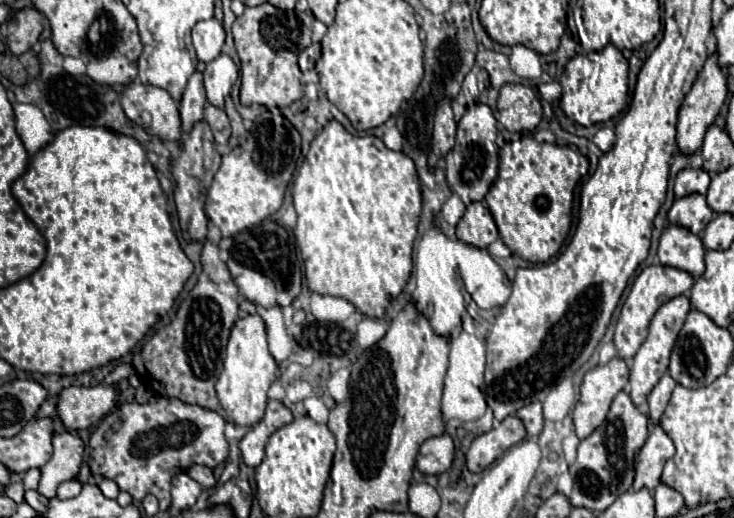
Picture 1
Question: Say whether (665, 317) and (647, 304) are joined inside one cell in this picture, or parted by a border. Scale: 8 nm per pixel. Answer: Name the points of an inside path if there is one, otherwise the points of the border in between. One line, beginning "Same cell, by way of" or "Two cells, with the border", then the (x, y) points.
Two cells, with the border (629, 362), (634, 358), (638, 349), (646, 340), (650, 321), (656, 314), (656, 311), (666, 301), (688, 294)

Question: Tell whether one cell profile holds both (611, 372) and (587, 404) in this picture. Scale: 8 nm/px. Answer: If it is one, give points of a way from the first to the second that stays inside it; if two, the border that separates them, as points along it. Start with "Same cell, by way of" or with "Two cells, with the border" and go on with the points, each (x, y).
Same cell, by way of (604, 390)

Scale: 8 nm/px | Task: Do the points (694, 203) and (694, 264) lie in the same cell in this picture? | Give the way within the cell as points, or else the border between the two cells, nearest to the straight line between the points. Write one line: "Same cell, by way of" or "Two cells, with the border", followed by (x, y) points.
Two cells, with the border (668, 223), (683, 225), (684, 227), (690, 229), (692, 233), (695, 233), (696, 235), (701, 235)

